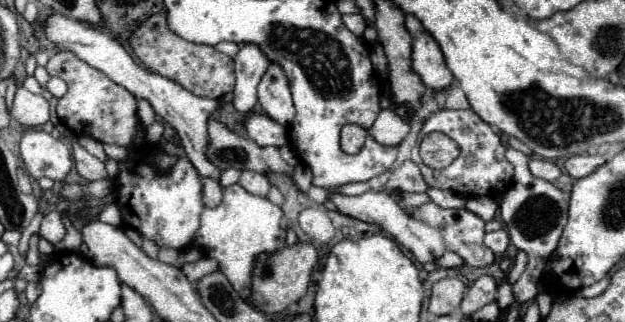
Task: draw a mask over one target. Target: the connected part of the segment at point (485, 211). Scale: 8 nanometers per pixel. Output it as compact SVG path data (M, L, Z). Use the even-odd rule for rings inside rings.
M487 197L487 199L469 199L467 201L467 209L473 211L475 215L479 215L483 221L491 221L495 217L495 211L497 211L497 203L493 197Z

